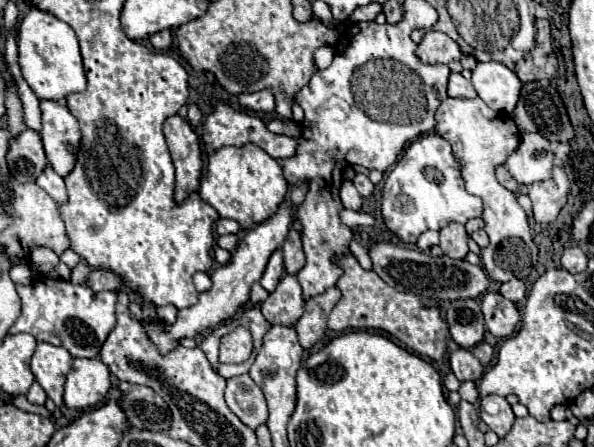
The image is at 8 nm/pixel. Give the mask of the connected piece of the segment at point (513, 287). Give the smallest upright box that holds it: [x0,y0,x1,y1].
[500,278,526,302]

